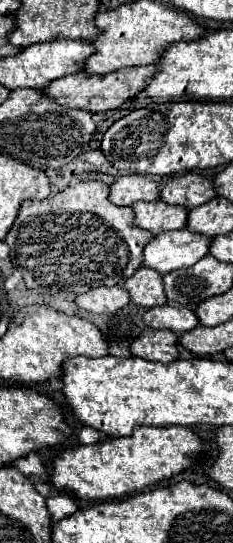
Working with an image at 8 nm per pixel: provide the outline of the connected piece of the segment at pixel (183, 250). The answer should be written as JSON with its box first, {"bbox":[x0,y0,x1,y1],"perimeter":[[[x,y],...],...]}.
{"bbox":[143,229,211,275],"perimeter":[[[189,229],[165,231],[163,235],[155,235],[143,249],[143,265],[159,271],[161,275],[169,273],[171,269],[191,267],[201,257],[209,253],[211,237],[193,233]]]}

